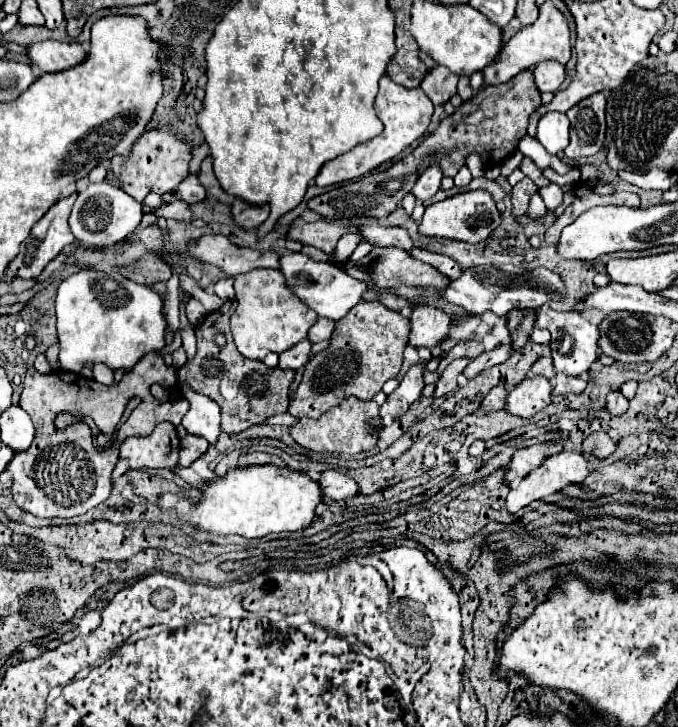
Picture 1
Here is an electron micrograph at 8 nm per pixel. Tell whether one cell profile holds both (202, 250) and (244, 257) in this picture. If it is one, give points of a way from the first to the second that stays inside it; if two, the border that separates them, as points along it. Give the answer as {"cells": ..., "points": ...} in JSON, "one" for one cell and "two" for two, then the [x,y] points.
{"cells":"one","points":[[223,251]]}

